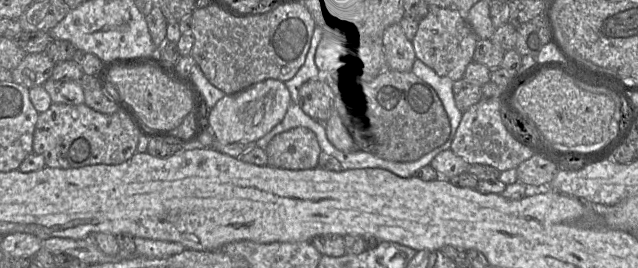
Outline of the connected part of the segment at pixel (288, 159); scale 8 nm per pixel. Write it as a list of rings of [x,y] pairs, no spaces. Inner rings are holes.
[[[295,127],[274,136],[264,148],[268,164],[293,170],[319,167],[322,149],[314,132]]]

